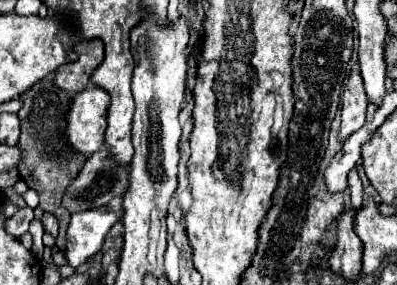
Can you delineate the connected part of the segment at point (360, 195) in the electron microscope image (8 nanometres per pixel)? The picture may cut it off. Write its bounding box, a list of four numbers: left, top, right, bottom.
[348,167,364,209]

